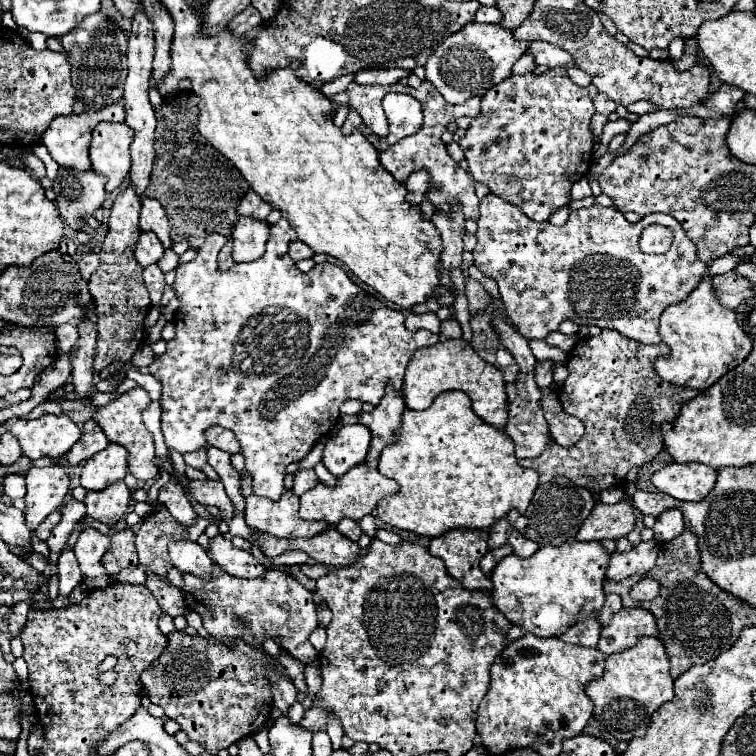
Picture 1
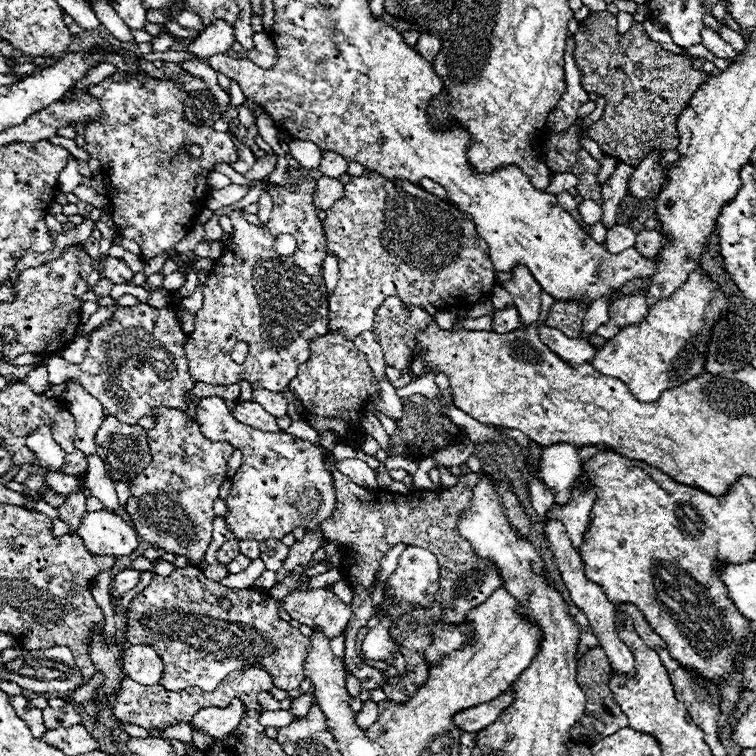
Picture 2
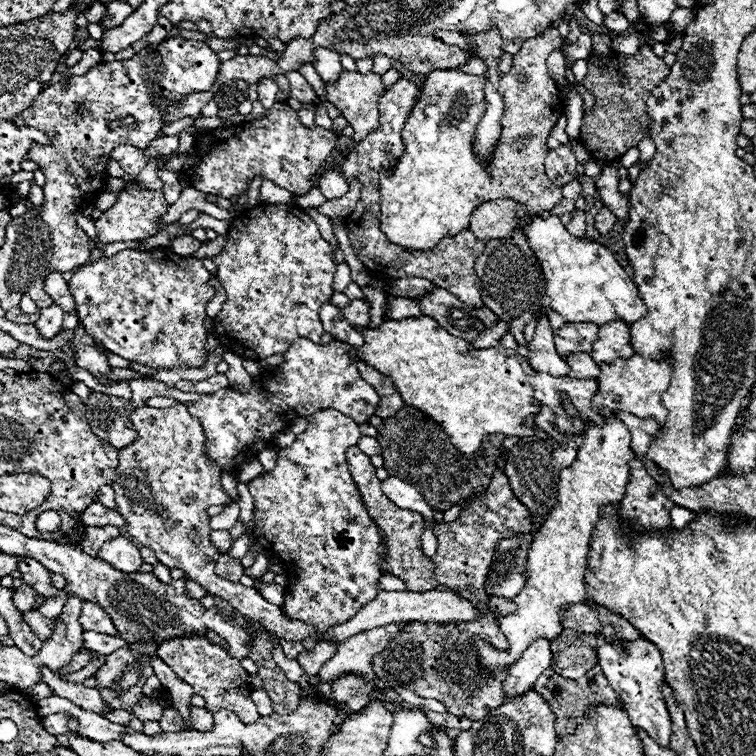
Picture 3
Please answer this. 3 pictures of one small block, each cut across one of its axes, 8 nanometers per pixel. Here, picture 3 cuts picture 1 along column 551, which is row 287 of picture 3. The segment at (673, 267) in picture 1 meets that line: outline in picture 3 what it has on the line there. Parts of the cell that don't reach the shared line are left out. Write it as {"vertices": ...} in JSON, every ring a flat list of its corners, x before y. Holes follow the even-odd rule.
{"vertices":[[260,202,244,212,238,212,228,230,224,250,212,256,212,260,216,264,216,278,226,292,226,302,214,318,214,334,226,350,260,362,266,356,286,352,298,336,320,342,324,330,318,312,320,306,334,294,332,278,336,272,336,262,332,260,332,246,320,236,318,226,304,210,288,204]]}

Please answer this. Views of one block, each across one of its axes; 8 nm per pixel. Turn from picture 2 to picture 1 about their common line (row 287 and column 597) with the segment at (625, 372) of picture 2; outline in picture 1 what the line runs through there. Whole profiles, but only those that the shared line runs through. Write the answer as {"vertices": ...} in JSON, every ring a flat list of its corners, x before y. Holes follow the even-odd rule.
{"vertices":[[644,636,638,646,610,654,606,658,604,676,586,686,586,694,594,702,596,720,616,738,632,740,644,736,650,728,652,714,668,700,674,698,674,686,670,676,670,662,664,644,654,636]]}

